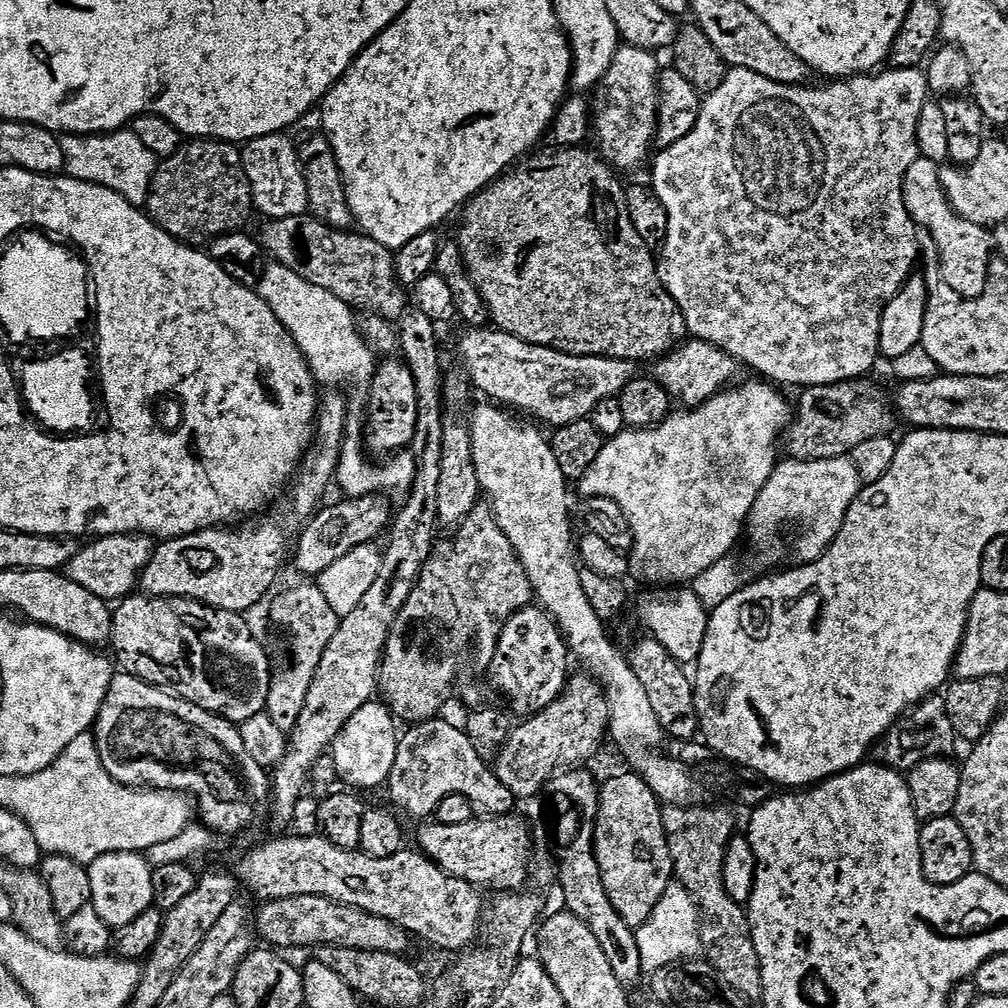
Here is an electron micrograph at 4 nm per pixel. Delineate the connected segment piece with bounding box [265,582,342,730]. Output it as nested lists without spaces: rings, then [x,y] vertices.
[[[304,582],[282,592],[277,591],[270,599],[272,616],[286,626],[290,626],[292,636],[292,666],[280,673],[273,675],[270,694],[267,695],[265,711],[274,720],[279,728],[291,729],[295,724],[297,715],[305,706],[306,696],[309,694],[310,683],[314,680],[314,674],[330,640],[337,633],[341,617],[332,610],[326,596],[316,584]]]

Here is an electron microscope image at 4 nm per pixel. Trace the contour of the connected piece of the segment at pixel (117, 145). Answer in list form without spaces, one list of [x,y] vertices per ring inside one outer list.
[[[131,130],[118,132],[101,132],[95,136],[78,136],[64,134],[59,137],[64,159],[64,172],[73,181],[80,184],[97,184],[106,186],[106,190],[114,190],[114,194],[122,194],[126,202],[137,206],[148,203],[148,191],[152,175],[156,173],[158,157],[150,154],[146,146],[138,138],[134,138]]]

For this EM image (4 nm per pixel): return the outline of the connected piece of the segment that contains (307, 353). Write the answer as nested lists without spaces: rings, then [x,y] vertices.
[[[275,262],[269,263],[261,272],[258,291],[270,310],[274,310],[280,325],[296,339],[296,345],[300,347],[300,352],[308,361],[308,369],[317,381],[321,385],[332,384],[328,386],[349,384],[353,388],[352,400],[350,396],[347,401],[344,444],[340,447],[335,487],[340,487],[348,498],[372,494],[407,495],[416,477],[416,459],[409,449],[393,453],[381,463],[383,466],[372,465],[373,461],[366,455],[366,393],[372,386],[372,375],[377,370],[378,360],[360,335],[358,322],[352,318],[353,309],[342,302],[342,298],[334,298],[334,294],[322,290],[322,286],[314,286],[306,282],[306,278],[298,278],[294,270],[286,270],[286,266]]]

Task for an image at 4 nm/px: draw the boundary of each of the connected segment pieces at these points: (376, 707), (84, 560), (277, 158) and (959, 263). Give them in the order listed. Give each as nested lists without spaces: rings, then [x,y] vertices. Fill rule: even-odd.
[[[371,700],[366,706],[354,712],[353,718],[338,734],[332,744],[330,757],[339,778],[349,789],[363,792],[372,788],[380,789],[387,783],[393,769],[399,733],[396,732],[395,717],[391,709],[381,701]]]
[[[135,532],[102,536],[85,543],[78,554],[70,558],[66,574],[78,582],[78,586],[86,586],[90,594],[98,594],[98,598],[109,602],[119,602],[125,596],[133,595],[140,574],[152,557],[153,547],[153,537]]]
[[[283,133],[264,135],[247,141],[241,149],[244,173],[251,184],[252,203],[255,211],[267,219],[296,217],[305,215],[309,209],[308,190],[302,172],[298,151]]]
[[[921,156],[906,172],[903,180],[903,205],[915,227],[924,228],[938,252],[940,276],[959,299],[972,300],[982,295],[985,269],[992,262],[996,248],[995,235],[985,226],[974,224],[953,209],[940,182],[939,165]]]

